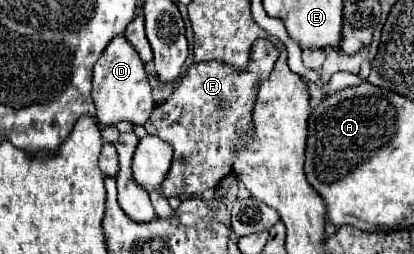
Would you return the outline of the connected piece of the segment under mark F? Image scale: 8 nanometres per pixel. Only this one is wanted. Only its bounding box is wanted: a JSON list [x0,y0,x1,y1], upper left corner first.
[145,39,277,197]

